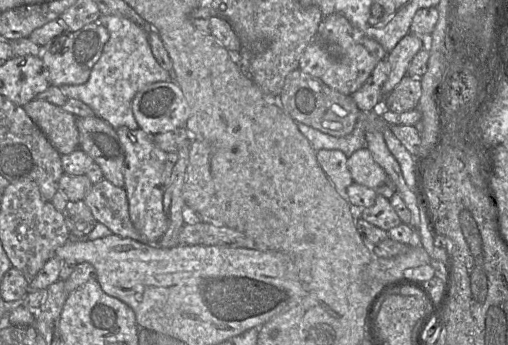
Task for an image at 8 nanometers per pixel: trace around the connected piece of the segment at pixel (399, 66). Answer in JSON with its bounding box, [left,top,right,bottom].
[382,34,423,96]

